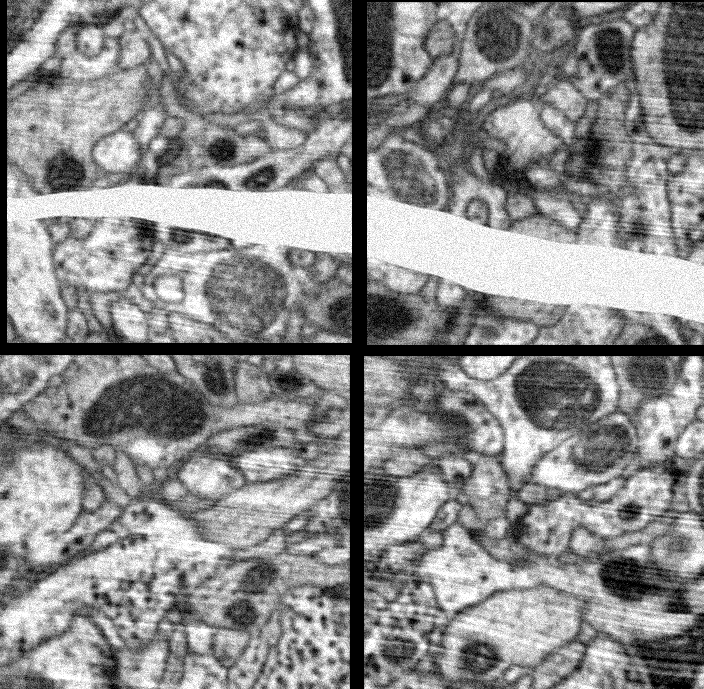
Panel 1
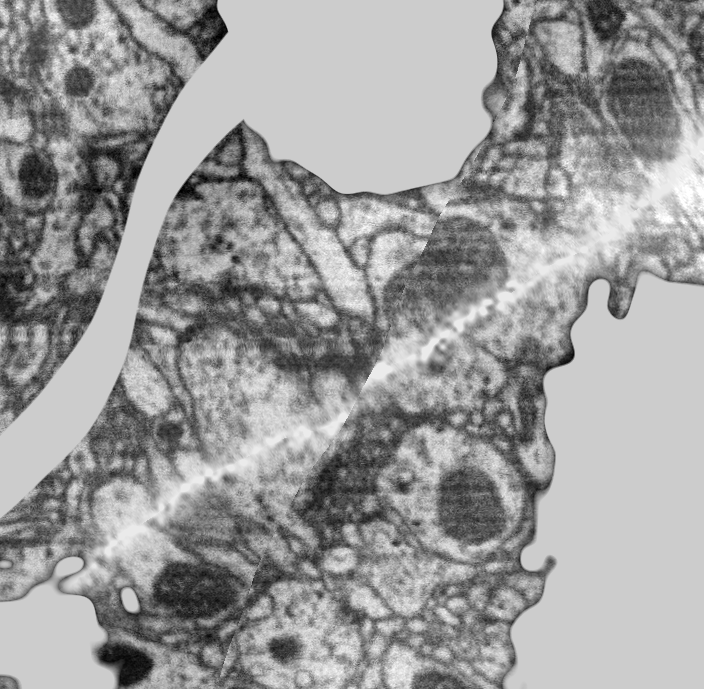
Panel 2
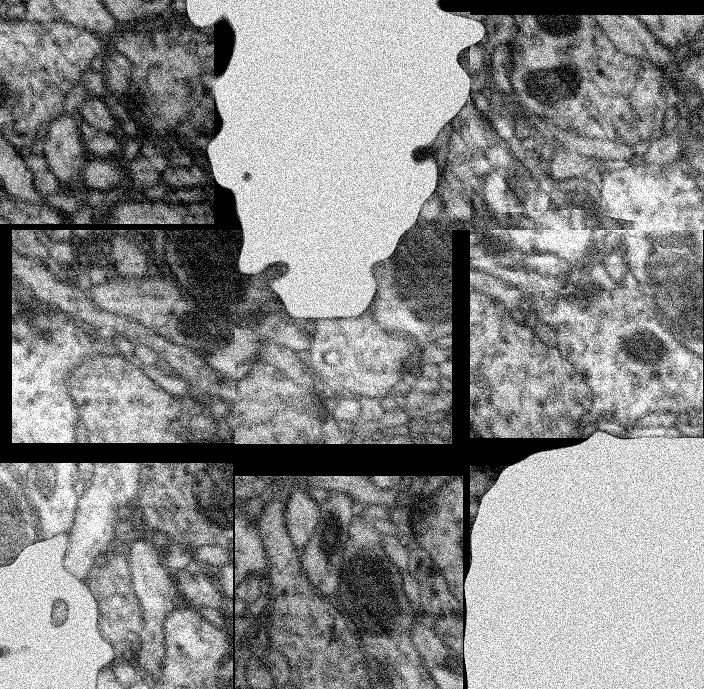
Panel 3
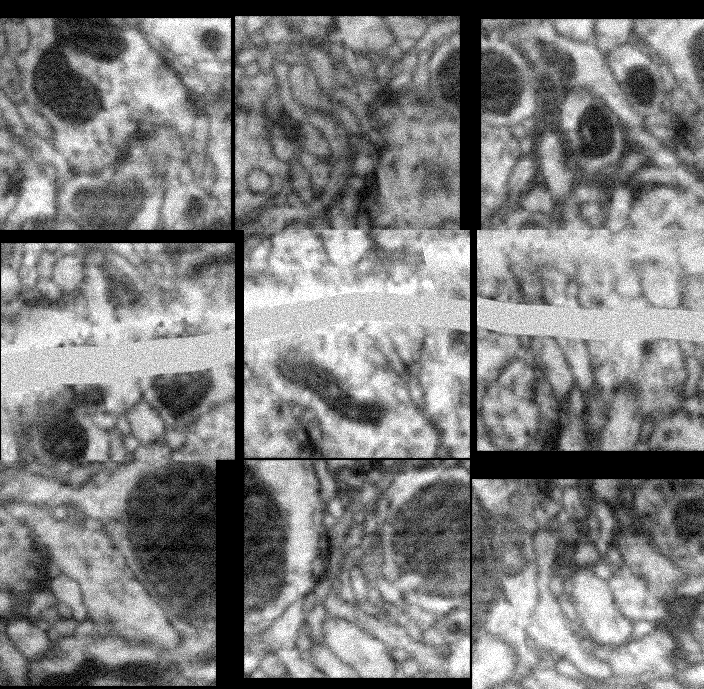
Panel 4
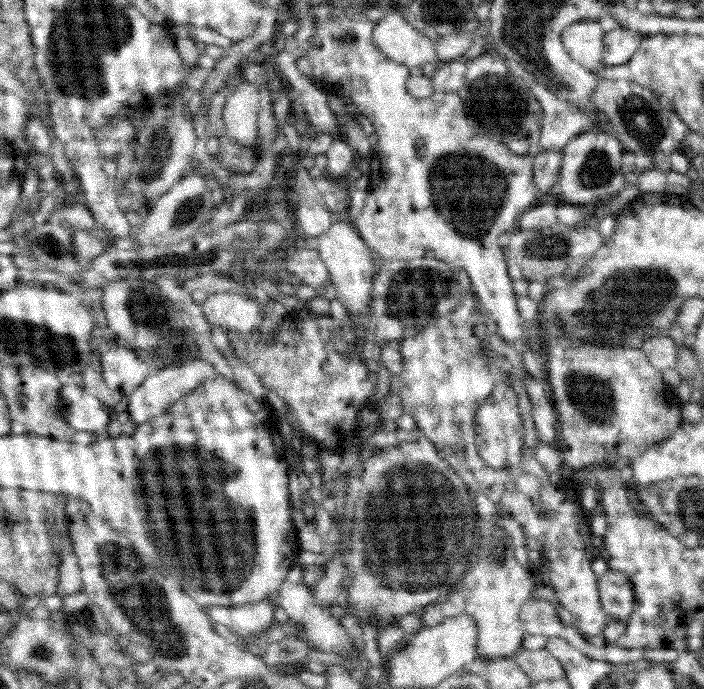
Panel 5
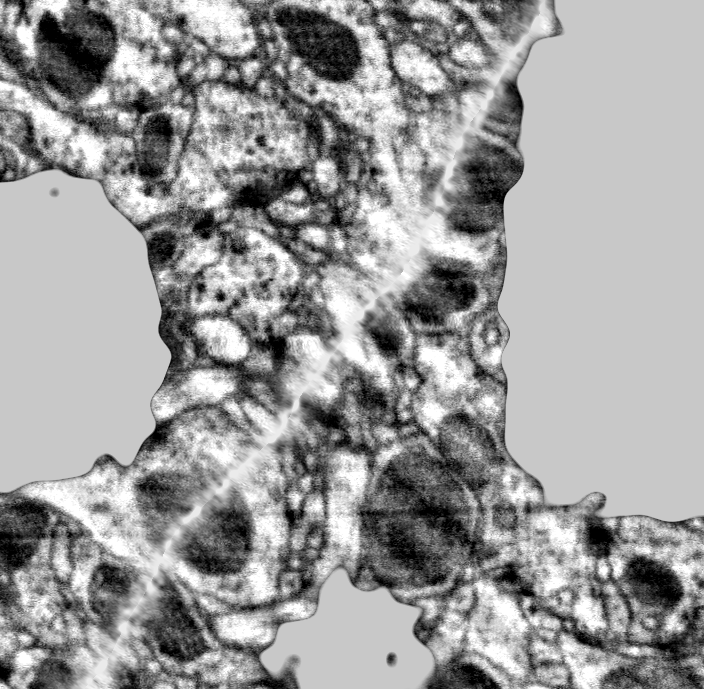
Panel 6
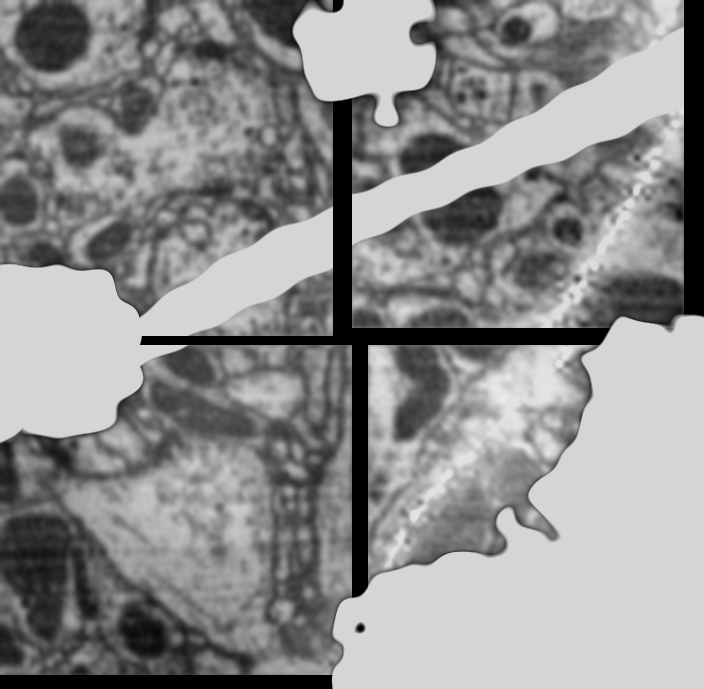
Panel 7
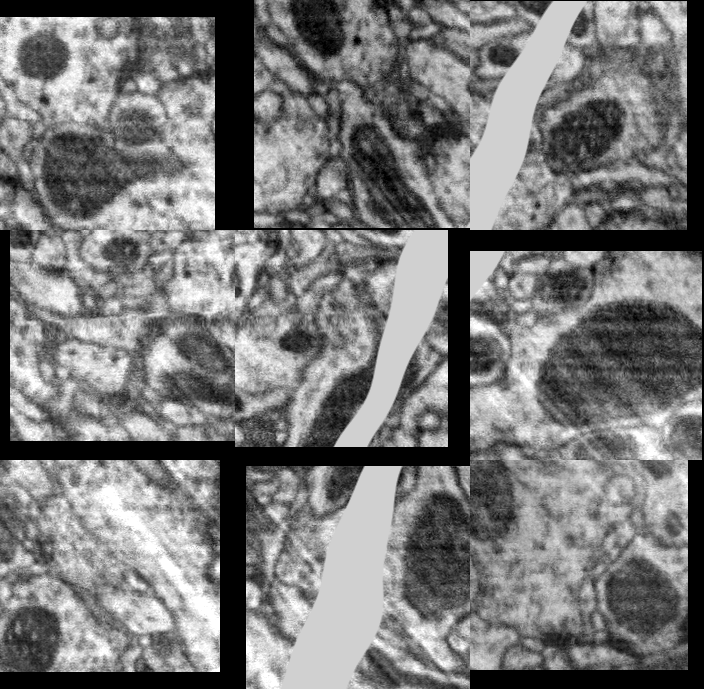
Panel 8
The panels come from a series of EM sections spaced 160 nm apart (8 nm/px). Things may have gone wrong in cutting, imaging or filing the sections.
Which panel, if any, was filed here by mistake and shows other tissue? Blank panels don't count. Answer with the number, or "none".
1

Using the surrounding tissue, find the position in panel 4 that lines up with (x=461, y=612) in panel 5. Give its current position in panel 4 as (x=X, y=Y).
(x=479, y=655)

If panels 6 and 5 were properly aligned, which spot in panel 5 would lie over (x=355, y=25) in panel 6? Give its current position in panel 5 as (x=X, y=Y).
(x=362, y=15)

